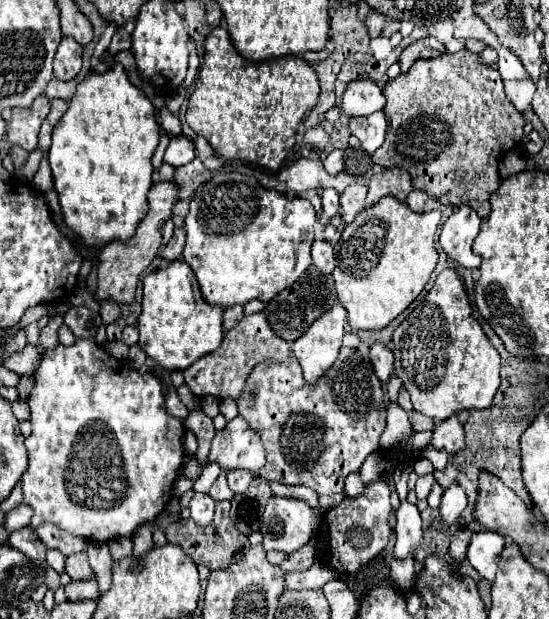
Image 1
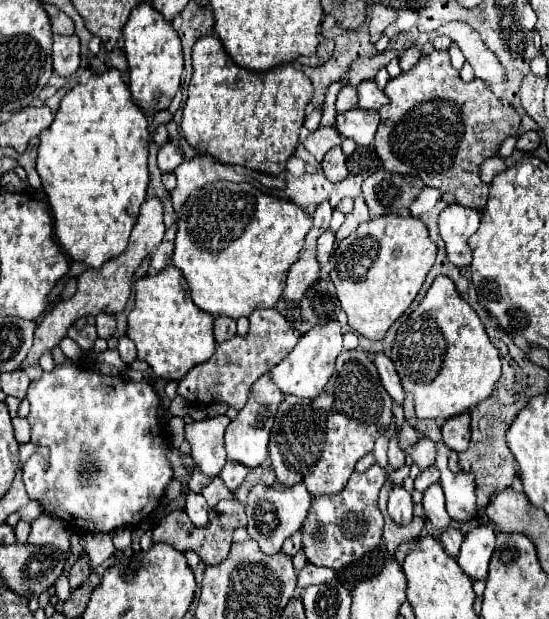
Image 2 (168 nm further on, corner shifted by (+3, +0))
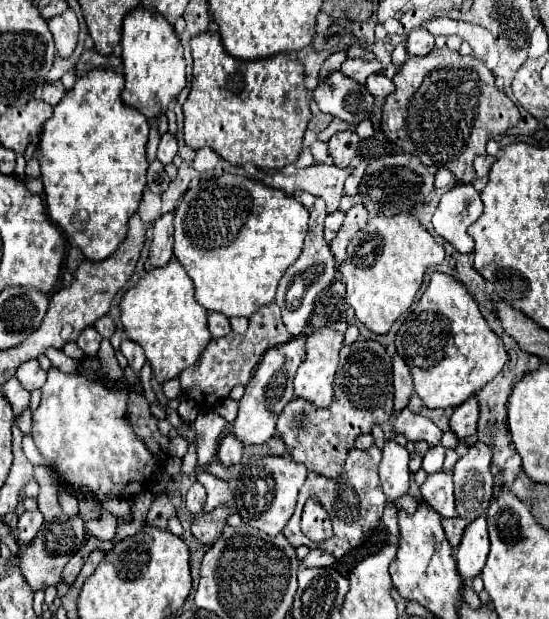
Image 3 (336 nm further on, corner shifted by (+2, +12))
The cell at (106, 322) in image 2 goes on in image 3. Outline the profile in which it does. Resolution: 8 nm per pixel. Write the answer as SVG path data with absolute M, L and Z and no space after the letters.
M103 316L101 320L95 322L95 330L97 330L103 338L111 338L113 332L115 332L115 324L113 324L113 320L111 320L109 316Z

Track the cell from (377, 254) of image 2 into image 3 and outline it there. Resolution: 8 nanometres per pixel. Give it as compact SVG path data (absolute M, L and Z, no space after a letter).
M397 214L397 216L375 216L371 218L349 242L347 246L347 260L341 266L341 280L347 288L347 304L355 310L357 320L375 334L385 334L391 330L393 322L409 310L415 300L417 290L423 284L425 270L429 266L441 264L445 258L445 250L441 244L433 240L433 236L419 224L417 218L411 214Z

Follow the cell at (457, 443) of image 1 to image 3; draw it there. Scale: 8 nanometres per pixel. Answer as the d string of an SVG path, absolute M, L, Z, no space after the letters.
M473 396L453 410L451 430L457 434L459 440L465 440L467 436L477 432L477 420L479 420L479 404L477 398Z

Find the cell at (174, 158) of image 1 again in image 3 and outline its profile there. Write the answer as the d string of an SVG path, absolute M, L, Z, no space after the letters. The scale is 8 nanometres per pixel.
M163 134L161 136L161 140L159 140L159 150L157 150L157 160L161 162L161 164L169 164L169 162L173 162L173 158L175 158L175 154L177 154L177 140L175 140L175 136L173 134Z

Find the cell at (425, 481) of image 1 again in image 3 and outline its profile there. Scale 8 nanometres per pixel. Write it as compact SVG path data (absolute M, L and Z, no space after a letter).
M443 446L429 448L427 454L423 456L423 470L425 470L427 474L441 472L441 470L443 470L443 458L445 458L445 448L443 448Z

